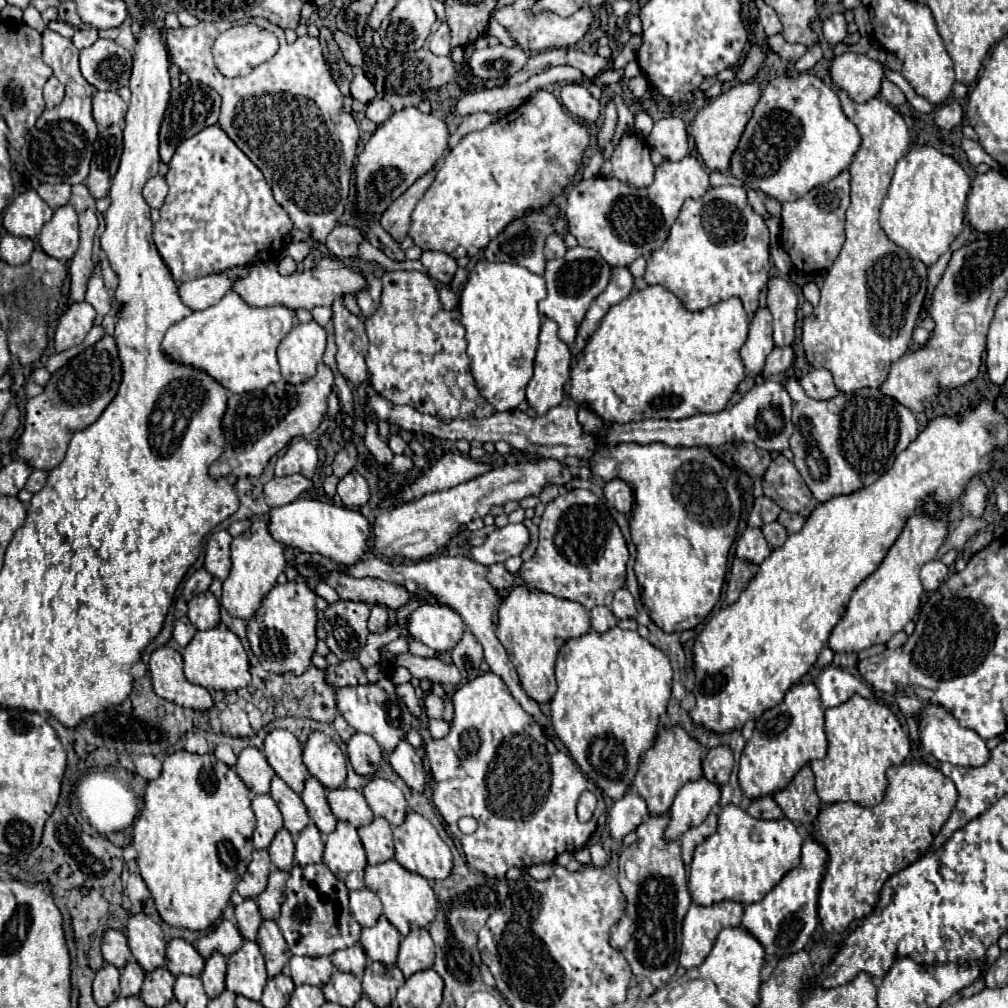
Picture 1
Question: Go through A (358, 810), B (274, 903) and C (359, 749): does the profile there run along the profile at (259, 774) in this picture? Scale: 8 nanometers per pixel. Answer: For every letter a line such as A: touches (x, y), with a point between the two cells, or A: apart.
A: apart
B: apart
C: apart

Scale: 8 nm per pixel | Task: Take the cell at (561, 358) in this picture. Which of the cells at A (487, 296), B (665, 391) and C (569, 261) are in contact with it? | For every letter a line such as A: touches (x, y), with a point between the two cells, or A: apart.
A: touches (534, 358)
B: touches (568, 378)
C: touches (558, 329)

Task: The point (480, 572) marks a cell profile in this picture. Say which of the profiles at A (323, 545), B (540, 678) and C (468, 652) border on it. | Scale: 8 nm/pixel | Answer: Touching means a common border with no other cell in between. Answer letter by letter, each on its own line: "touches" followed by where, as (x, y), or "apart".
A: touches (355, 564)
B: touches (510, 659)
C: touches (478, 642)

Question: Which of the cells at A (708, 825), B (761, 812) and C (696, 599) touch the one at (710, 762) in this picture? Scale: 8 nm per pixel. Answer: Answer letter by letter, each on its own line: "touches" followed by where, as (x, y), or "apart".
A: apart
B: apart
C: apart

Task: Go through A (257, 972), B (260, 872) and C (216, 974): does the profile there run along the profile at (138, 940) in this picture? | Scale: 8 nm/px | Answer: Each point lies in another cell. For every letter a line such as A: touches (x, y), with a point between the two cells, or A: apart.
A: apart
B: apart
C: apart

